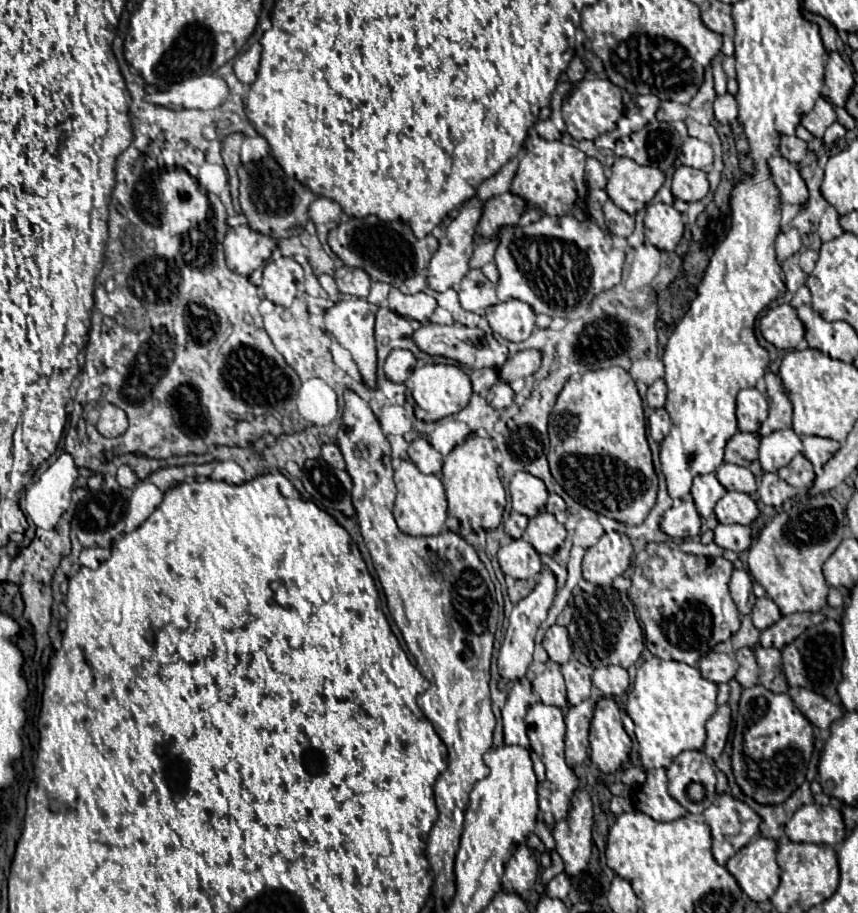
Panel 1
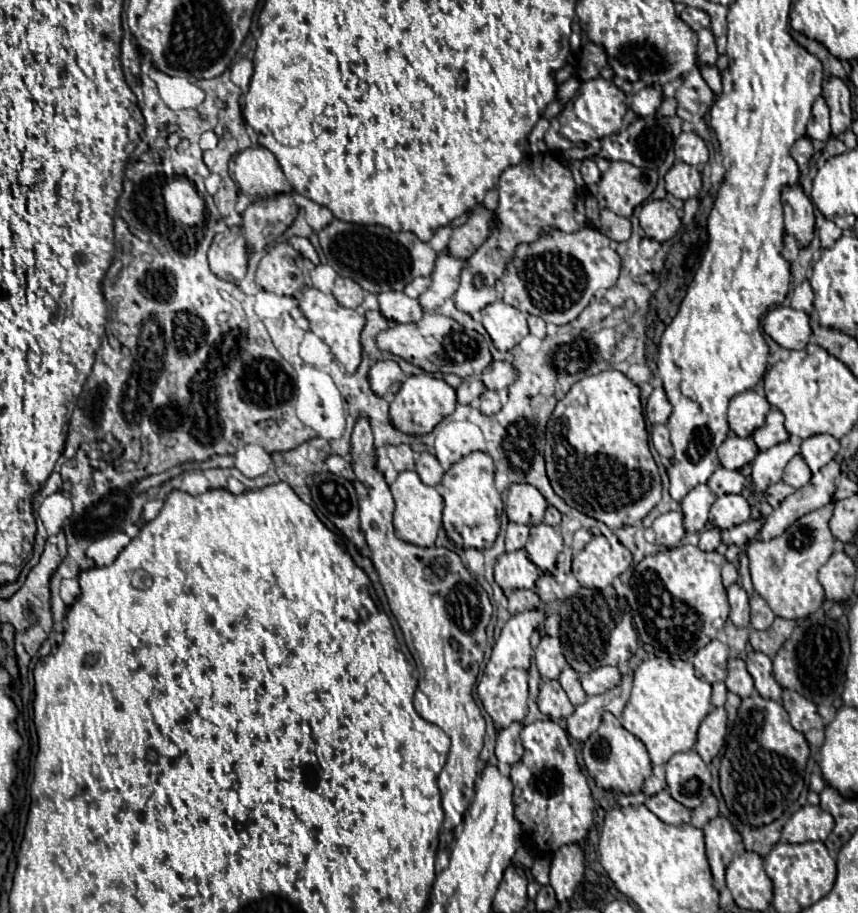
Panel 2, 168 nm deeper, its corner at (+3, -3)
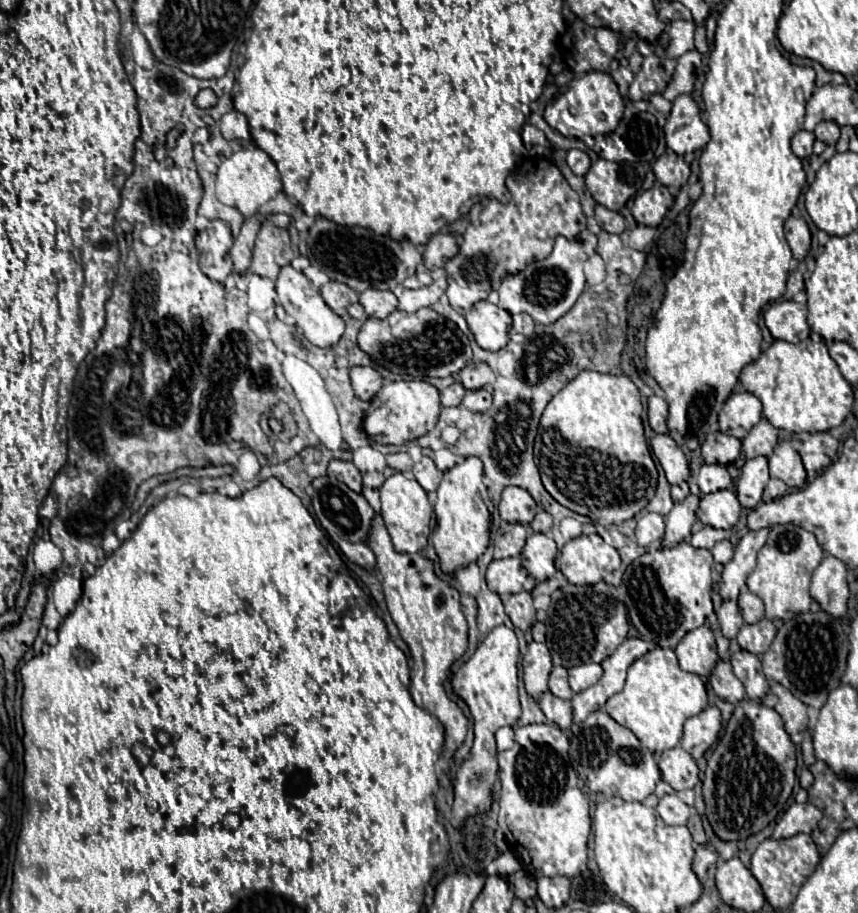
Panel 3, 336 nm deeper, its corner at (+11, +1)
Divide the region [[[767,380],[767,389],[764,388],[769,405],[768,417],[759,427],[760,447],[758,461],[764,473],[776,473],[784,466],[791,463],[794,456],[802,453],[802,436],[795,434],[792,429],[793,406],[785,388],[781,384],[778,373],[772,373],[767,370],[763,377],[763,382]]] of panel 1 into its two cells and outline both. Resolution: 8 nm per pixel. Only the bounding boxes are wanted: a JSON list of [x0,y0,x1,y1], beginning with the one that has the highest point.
[[759,370,793,437],[758,427,802,473]]

